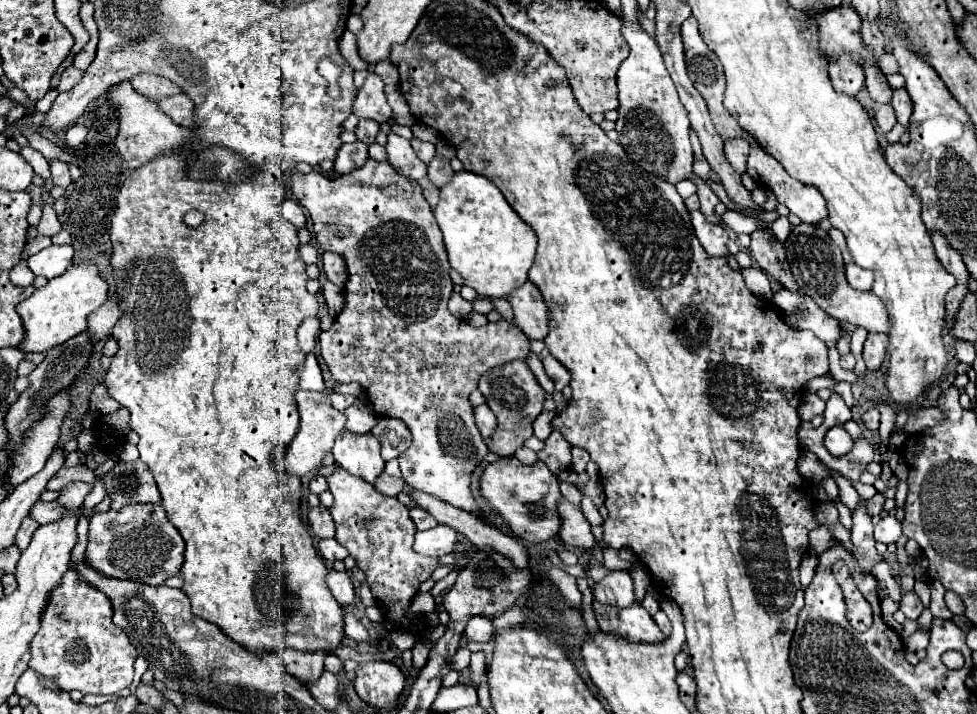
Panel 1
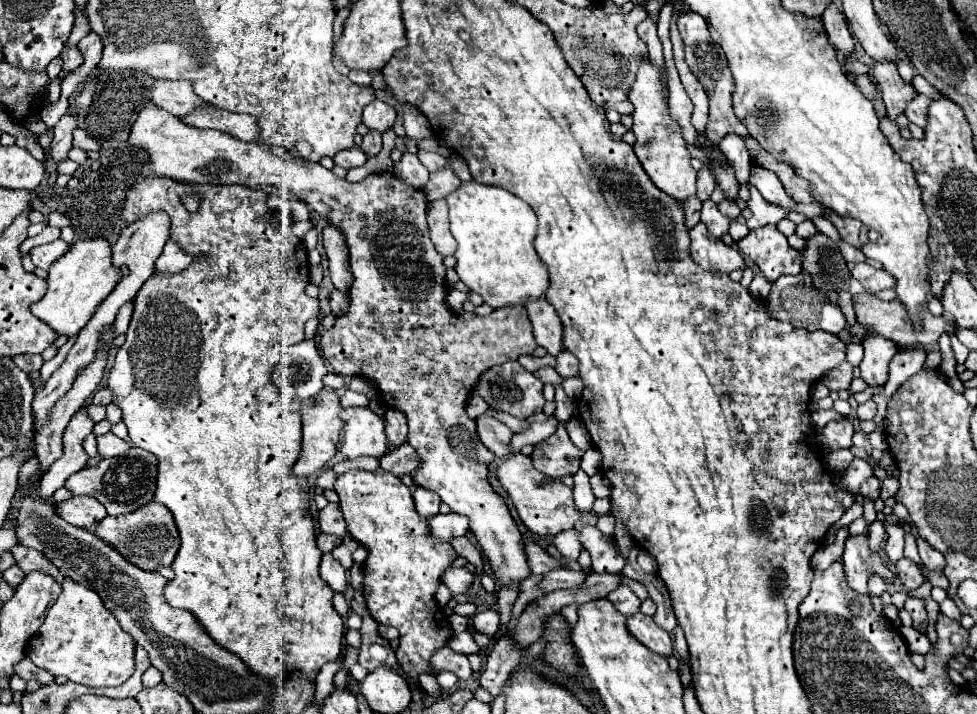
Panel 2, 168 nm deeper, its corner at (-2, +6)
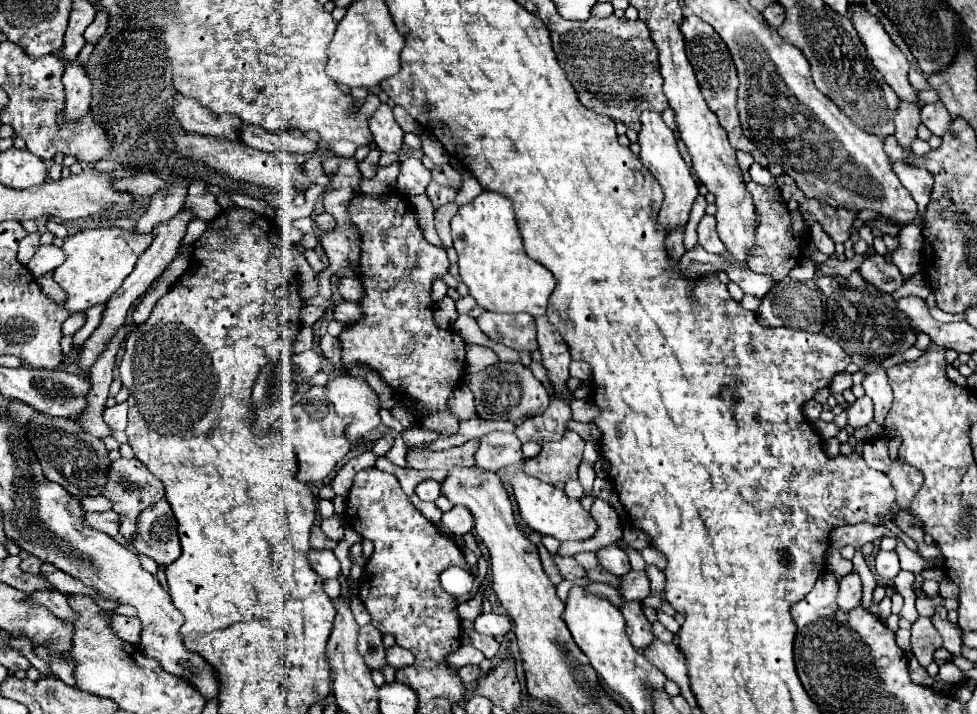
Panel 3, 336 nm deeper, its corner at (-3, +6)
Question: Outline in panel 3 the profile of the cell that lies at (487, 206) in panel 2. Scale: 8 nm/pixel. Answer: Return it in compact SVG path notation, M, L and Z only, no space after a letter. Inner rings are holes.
M483 190L473 202L459 206L459 212L451 220L451 234L453 234L453 248L459 254L459 276L467 284L469 294L475 298L477 306L489 312L527 312L531 316L543 316L547 310L547 300L555 288L555 276L541 266L539 262L531 260L523 252L523 242L519 236L519 228L511 210L511 202L501 194Z

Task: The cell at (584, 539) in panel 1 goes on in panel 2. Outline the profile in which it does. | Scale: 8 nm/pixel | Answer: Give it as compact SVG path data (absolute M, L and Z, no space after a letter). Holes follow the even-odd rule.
M582 524L580 544L592 556L592 572L620 572L624 568L624 558L616 550L612 538L604 536L596 526Z

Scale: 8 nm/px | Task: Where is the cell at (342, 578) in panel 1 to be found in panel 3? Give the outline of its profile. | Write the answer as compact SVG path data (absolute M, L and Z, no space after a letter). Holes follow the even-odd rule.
M309 550L307 560L311 564L311 568L321 576L321 578L337 578L341 572L339 560L335 558L333 550Z

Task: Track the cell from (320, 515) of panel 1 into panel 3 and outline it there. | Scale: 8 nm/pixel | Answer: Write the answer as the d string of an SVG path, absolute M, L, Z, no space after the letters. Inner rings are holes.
M337 516L323 520L323 522L321 522L321 530L325 532L325 536L327 536L329 540L335 540L335 542L343 540L343 526L339 524Z

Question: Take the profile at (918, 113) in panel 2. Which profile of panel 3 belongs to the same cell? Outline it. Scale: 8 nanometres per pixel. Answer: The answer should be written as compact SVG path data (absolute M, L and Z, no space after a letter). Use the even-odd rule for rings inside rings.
M935 102L935 104L925 104L921 108L921 122L935 134L935 136L943 136L949 126L951 126L951 116L949 112L943 108L941 102Z

